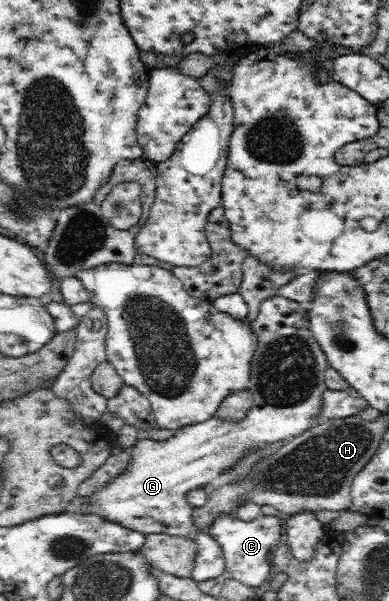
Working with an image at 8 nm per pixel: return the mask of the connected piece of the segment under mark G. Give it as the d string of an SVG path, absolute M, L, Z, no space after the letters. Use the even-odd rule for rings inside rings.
M311 271L311 273L307 273L304 275L298 275L295 279L292 279L287 283L287 285L283 285L281 289L279 289L279 294L268 297L265 301L261 302L260 311L258 319L250 322L250 326L253 328L253 332L255 335L259 336L259 347L255 350L255 355L253 355L253 359L251 360L250 367L250 383L249 387L247 387L248 392L252 397L251 407L247 410L247 413L244 415L244 418L239 421L227 421L222 417L217 415L211 417L211 419L207 421L203 421L203 423L198 423L195 425L186 425L179 429L178 433L169 437L168 439L155 441L153 439L144 439L136 442L134 446L129 450L131 455L131 461L129 461L129 465L125 467L125 469L117 476L114 480L108 481L102 488L96 489L90 496L86 498L81 498L80 507L83 509L85 514L97 514L113 523L118 523L127 529L132 529L133 531L140 531L141 533L152 533L152 534L169 534L169 535L178 535L185 536L187 538L193 538L195 542L197 542L197 552L196 552L196 564L194 565L191 577L197 581L203 581L206 579L219 577L226 568L225 558L223 555L223 550L221 549L221 544L211 536L211 534L207 531L200 531L194 525L192 520L192 511L193 507L188 502L187 494L192 489L202 487L209 481L213 481L213 479L217 479L221 474L229 471L231 468L235 468L238 465L238 462L244 457L245 453L249 453L251 449L261 449L261 447L265 447L265 445L271 445L271 443L282 443L286 440L290 440L293 437L297 437L297 435L301 435L304 431L310 428L311 425L318 423L315 421L315 417L321 413L321 405L323 405L323 393L328 389L327 384L325 383L325 370L328 368L329 363L327 361L327 356L323 351L323 348L319 345L319 342L312 336L311 330L308 327L308 313L306 312L301 305L305 305L305 303L311 303L313 301L313 295L315 295L315 285L317 285L317 281L323 277L323 272Z

